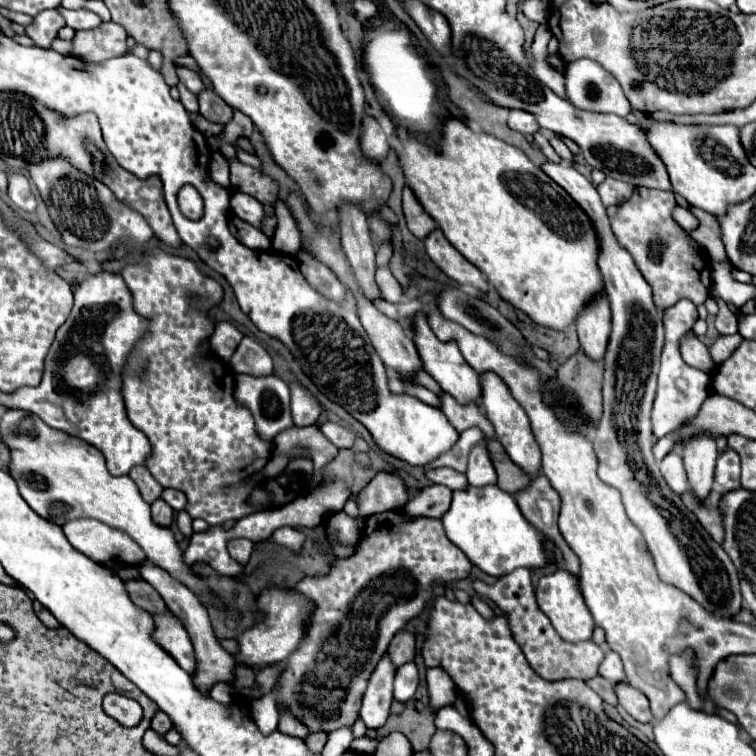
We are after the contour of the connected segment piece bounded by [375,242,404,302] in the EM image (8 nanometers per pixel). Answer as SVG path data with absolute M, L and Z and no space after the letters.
M384 242L380 245L376 254L376 275L375 281L380 288L380 294L386 302L400 302L404 290L400 282L392 276L389 268L389 262L393 254L391 243Z

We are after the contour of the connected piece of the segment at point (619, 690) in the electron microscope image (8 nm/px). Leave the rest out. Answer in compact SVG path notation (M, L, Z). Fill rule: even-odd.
M616 684L616 696L618 696L620 706L636 720L640 720L640 722L652 722L654 720L652 712L650 712L648 698L640 690L632 688L630 684Z

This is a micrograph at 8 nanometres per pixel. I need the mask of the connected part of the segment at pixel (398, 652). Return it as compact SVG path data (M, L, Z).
M400 630L388 646L388 654L396 664L396 668L410 662L414 658L414 652L416 652L416 638L412 632L406 630Z

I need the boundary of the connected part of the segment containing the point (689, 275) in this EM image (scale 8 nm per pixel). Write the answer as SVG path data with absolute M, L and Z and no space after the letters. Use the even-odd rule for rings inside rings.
M638 186L630 200L608 208L610 226L618 244L632 254L638 270L652 286L654 304L660 310L674 306L682 298L690 298L696 306L700 306L710 296L710 285L712 289L710 261L698 244L694 244L692 236L672 218L676 206L674 192Z

